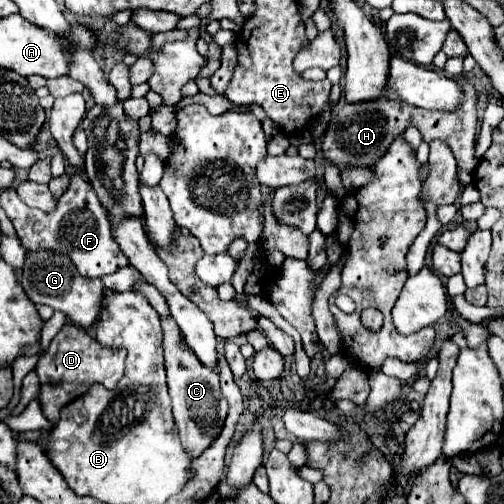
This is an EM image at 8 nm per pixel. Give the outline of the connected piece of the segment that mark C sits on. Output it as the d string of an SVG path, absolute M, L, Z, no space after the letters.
M174 319L162 321L164 331L164 359L166 359L166 373L168 373L168 389L172 397L172 411L174 419L178 423L178 433L182 439L182 445L192 457L200 457L206 447L218 437L218 431L222 431L222 423L228 413L228 401L222 397L218 375L212 371L206 371L198 357L182 347L182 333Z

